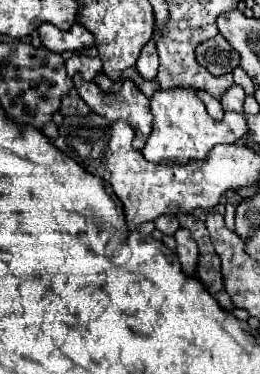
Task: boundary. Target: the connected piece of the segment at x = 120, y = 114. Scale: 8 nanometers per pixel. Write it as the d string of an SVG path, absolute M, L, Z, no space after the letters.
M74 76L76 90L80 98L90 106L92 112L108 120L126 120L134 130L134 148L142 150L148 134L152 132L152 112L150 100L138 90L132 80L124 80L120 92L104 94L96 82L86 82Z

